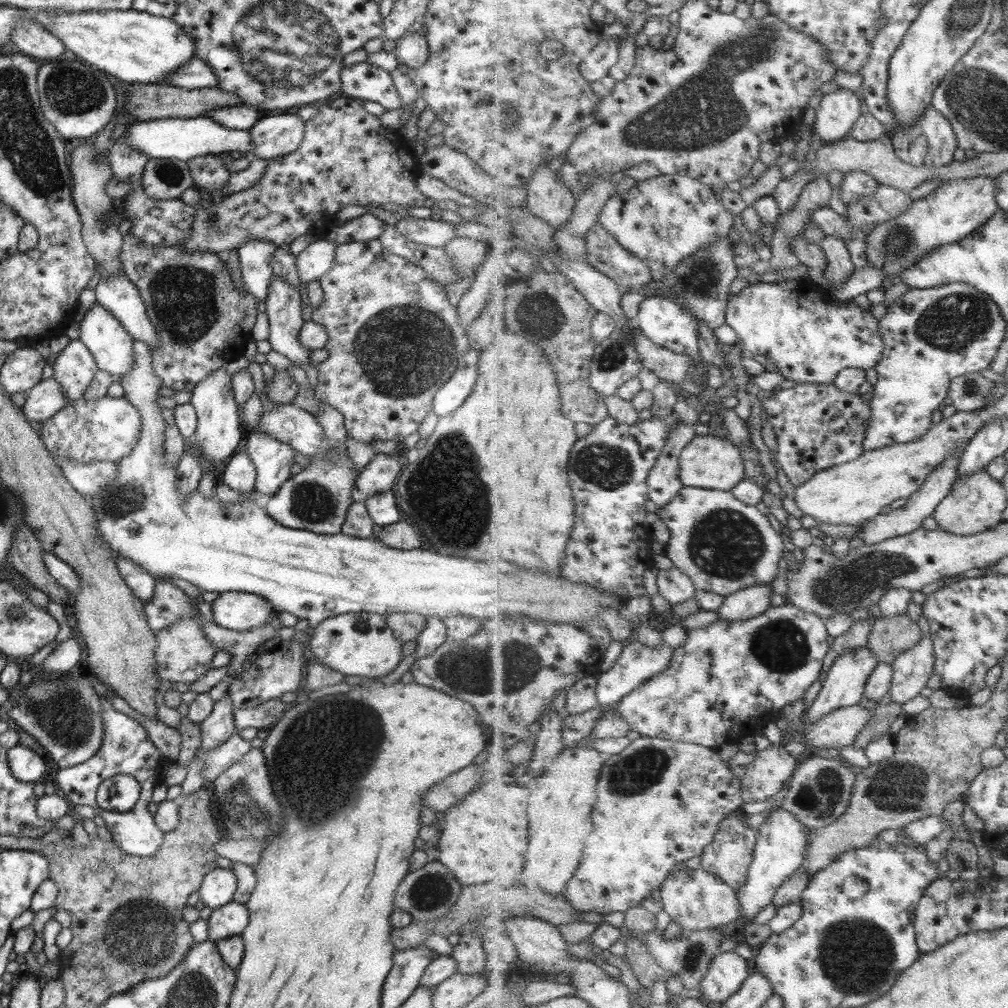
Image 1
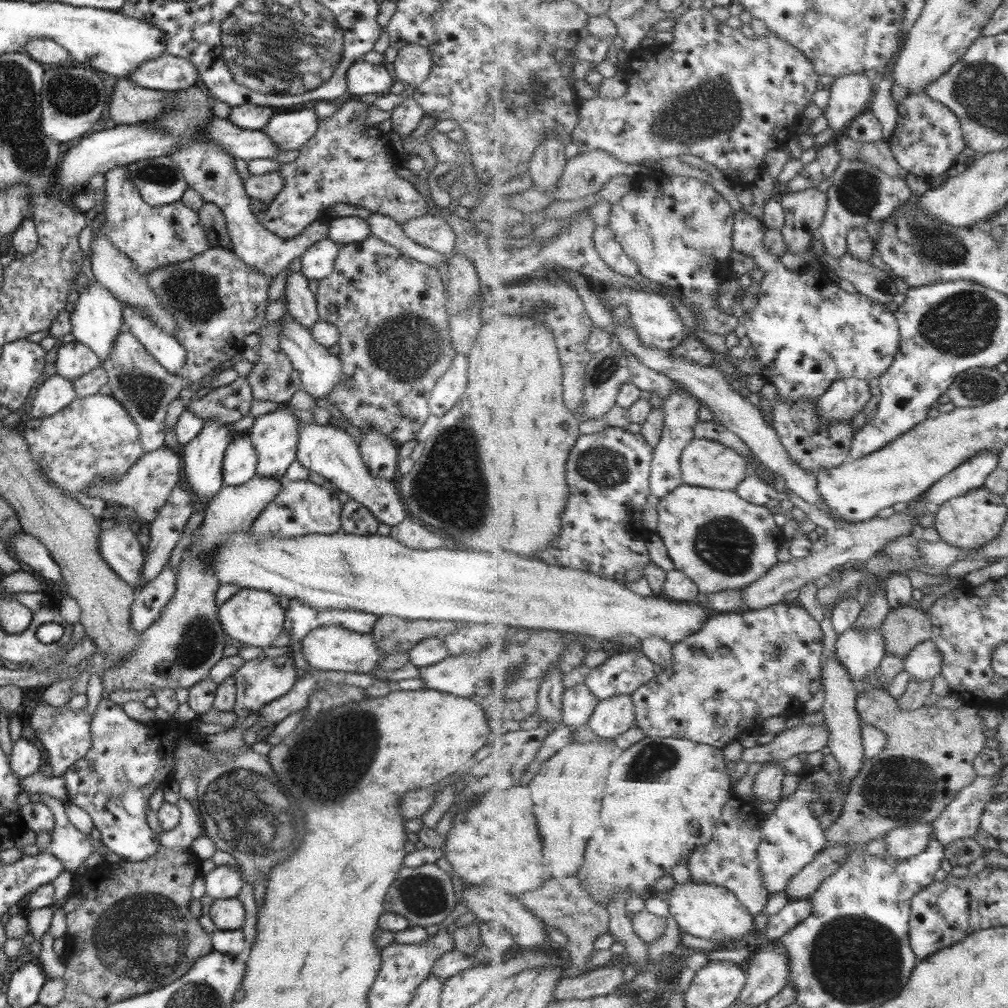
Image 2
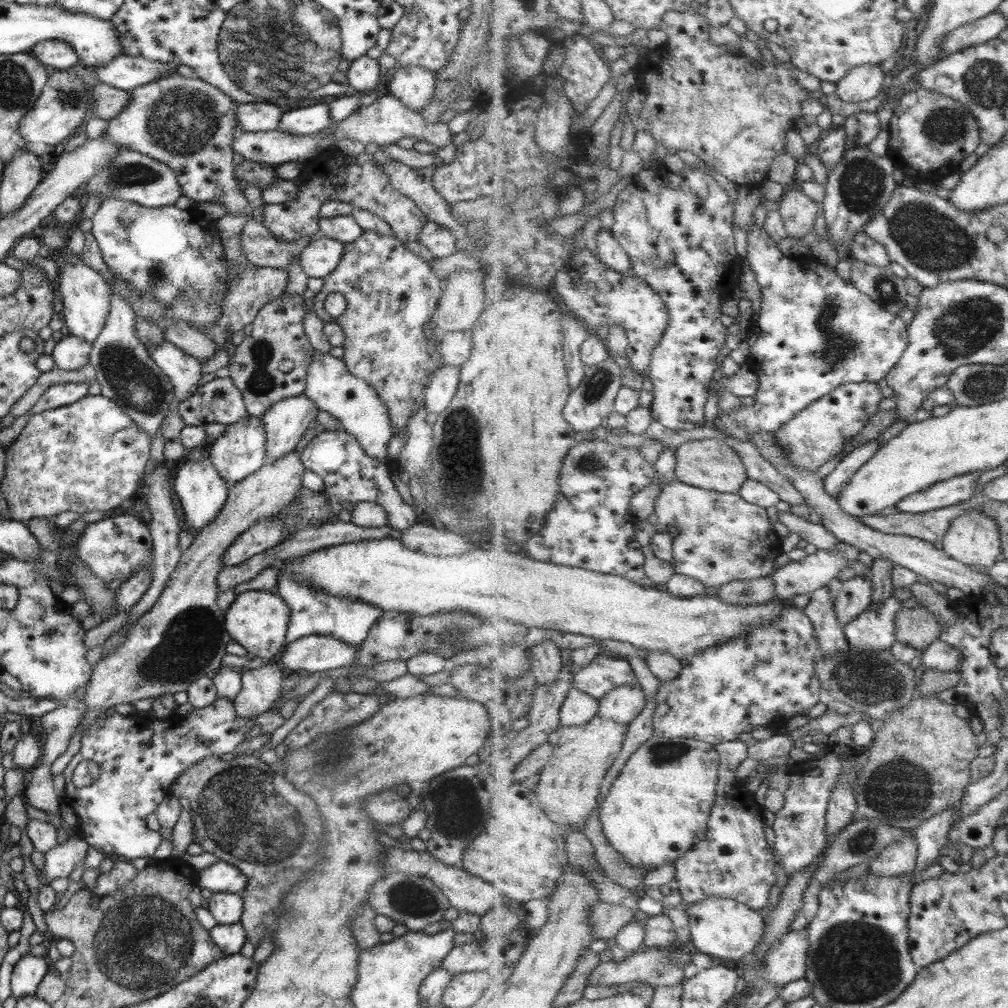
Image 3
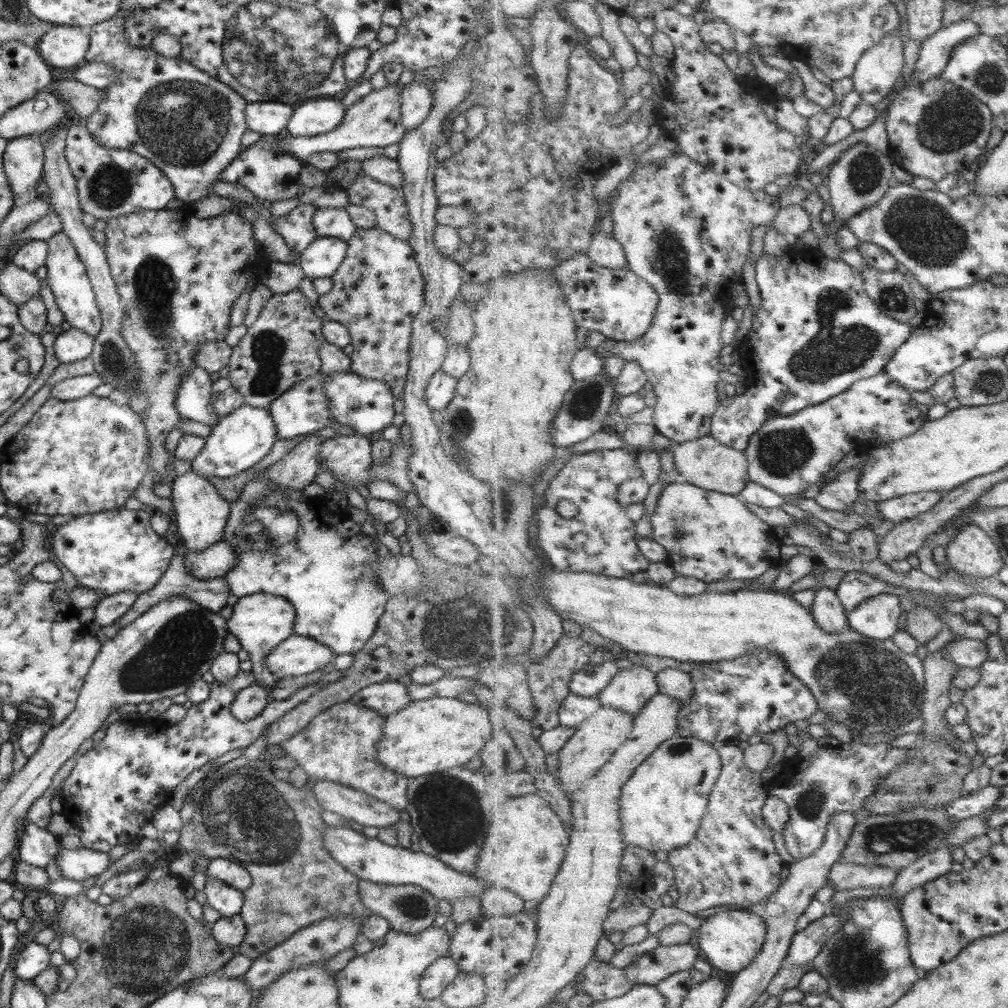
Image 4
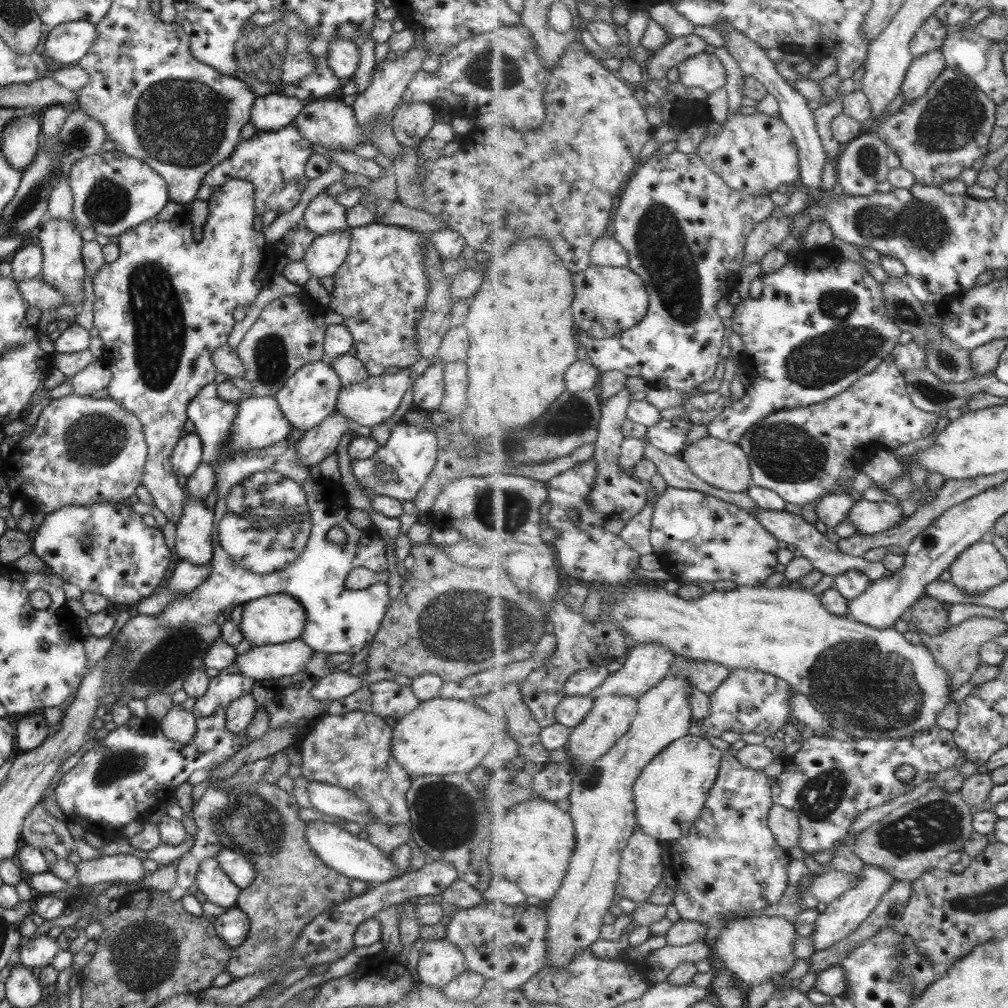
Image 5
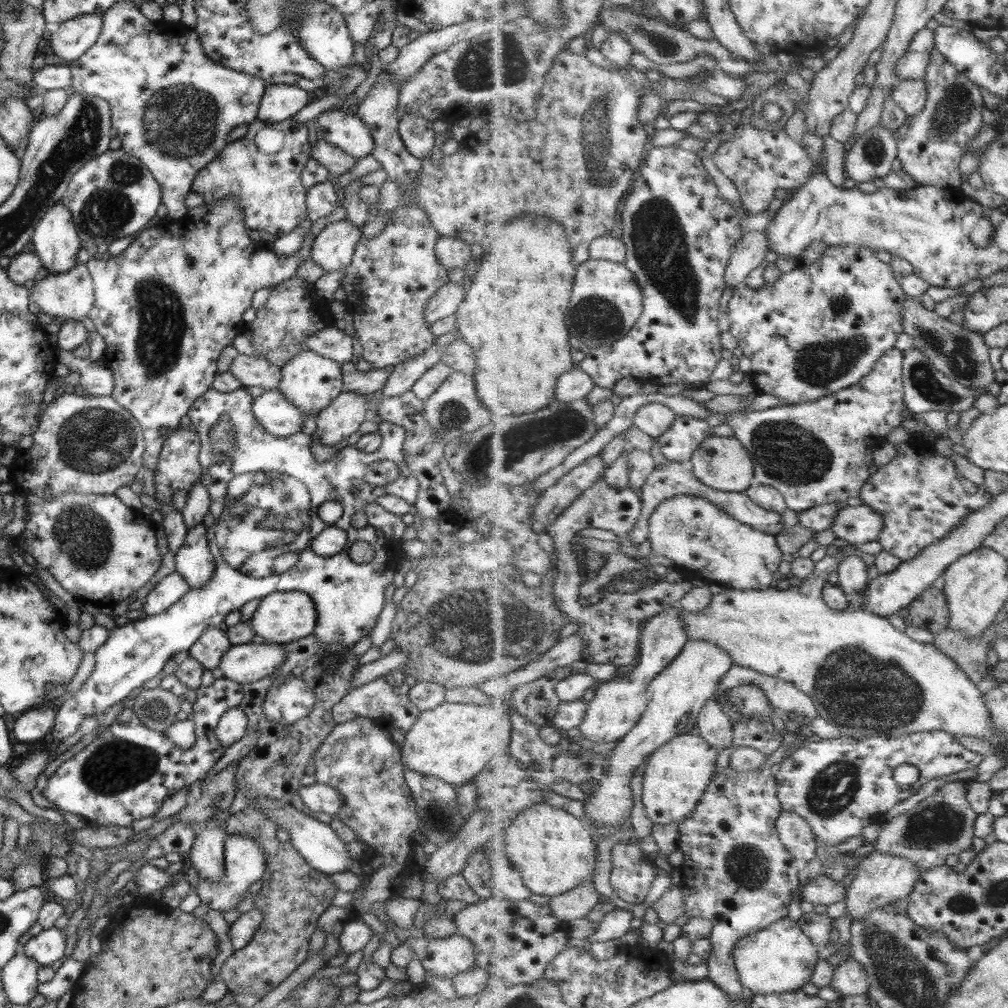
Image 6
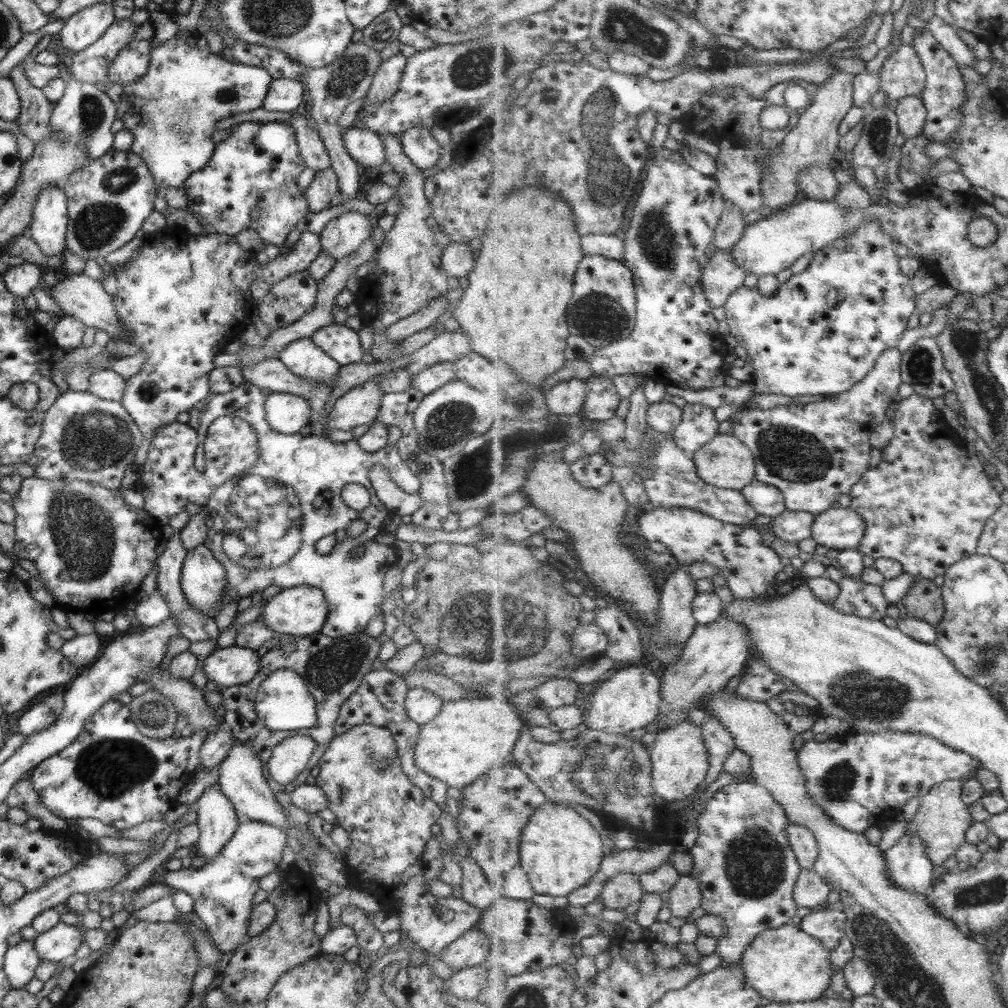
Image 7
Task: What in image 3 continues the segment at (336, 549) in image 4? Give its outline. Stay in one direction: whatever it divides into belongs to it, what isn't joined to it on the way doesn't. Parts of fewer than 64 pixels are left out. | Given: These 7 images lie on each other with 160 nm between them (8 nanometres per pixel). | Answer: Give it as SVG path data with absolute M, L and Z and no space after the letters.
M279 573L276 576L276 587L277 594L288 604L290 612L285 633L285 644L302 636L319 634L331 636L349 646L358 647L382 613L380 608L367 603L351 602L343 597L333 597L310 585L307 581L296 579L289 573Z

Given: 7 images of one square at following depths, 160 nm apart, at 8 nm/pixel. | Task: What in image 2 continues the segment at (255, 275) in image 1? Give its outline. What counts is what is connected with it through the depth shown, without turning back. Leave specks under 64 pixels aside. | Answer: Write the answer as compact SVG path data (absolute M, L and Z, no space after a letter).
M197 85L170 91L170 94L174 94L170 111L147 123L158 126L174 142L180 144L168 154L168 157L179 167L184 181L187 183L187 188L195 190L203 202L215 205L223 214L226 232L230 240L230 249L235 258L239 258L251 270L255 270L263 276L275 278L288 269L291 260L295 261L295 258L300 258L309 246L327 237L328 227L318 221L305 227L301 234L297 234L295 238L289 240L275 237L275 234L259 225L251 212L251 198L245 192L243 181L235 171L234 158L218 144L202 139L196 131L196 128L200 128L206 120L210 120L214 113L218 113L215 100L212 99L210 102L207 93L203 92L201 87Z

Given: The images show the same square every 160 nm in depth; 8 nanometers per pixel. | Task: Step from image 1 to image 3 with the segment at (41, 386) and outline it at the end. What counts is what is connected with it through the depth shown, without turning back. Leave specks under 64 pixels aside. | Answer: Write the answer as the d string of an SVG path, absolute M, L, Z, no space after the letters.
M87 383L56 384L49 387L30 408L29 413L39 414L58 406L67 406L87 395Z

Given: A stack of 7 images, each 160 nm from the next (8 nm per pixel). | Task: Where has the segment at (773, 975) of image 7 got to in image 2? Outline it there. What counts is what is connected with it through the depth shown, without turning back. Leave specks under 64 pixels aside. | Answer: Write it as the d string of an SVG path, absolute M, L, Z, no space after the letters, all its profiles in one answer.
M689 879L686 883L675 885L669 895L670 914L681 930L692 936L724 943L744 940L747 934L755 930L754 914L725 886Z

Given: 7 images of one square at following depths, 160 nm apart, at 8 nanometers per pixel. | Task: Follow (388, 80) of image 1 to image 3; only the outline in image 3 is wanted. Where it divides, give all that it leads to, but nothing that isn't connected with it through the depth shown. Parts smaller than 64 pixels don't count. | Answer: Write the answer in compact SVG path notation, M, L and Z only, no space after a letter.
M367 55L355 57L345 73L348 85L362 94L385 82L384 74L377 64L377 60L371 59Z

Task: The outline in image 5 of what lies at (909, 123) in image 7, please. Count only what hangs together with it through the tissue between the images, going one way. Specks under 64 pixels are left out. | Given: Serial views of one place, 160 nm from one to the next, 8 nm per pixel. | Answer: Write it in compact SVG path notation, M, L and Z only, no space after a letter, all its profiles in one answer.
M942 48L915 58L902 84L905 101L920 100L947 68Z

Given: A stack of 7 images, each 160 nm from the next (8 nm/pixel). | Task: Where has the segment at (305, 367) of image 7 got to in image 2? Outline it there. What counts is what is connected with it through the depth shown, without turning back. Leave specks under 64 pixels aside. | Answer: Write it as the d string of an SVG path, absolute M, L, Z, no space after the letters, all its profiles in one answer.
M289 407L269 411L256 417L249 430L251 444L257 453L255 472L260 477L283 478L283 474L296 455L300 422Z

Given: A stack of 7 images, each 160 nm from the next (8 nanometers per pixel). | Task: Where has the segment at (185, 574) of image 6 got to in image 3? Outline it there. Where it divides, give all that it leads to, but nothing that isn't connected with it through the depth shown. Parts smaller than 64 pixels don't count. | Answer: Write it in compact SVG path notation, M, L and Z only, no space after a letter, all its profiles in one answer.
M206 443L200 449L203 459L195 462L185 460L183 464L181 463L174 468L171 480L173 492L175 492L175 496L179 500L179 506L181 506L183 520L185 520L188 528L193 530L194 534L199 532L204 526L207 526L209 522L213 522L216 515L224 508L224 502L230 485L212 467L208 459Z

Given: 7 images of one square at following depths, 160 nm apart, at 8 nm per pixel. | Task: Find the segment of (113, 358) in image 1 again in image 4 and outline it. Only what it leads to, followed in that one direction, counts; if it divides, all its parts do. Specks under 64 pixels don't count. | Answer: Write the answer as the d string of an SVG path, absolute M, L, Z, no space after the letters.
M55 232L45 244L47 246L47 257L44 262L47 269L46 282L64 320L71 327L82 330L85 334L94 338L97 337L97 333L102 327L100 312L95 304L94 294L87 279L85 268L79 262L71 241L62 232Z

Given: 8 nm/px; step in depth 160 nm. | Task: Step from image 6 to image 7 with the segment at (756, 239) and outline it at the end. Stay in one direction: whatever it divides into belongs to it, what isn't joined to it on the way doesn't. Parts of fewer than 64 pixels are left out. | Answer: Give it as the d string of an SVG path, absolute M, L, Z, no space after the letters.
M731 250L717 251L709 264L702 278L706 297L714 307L724 307L730 295L743 287L748 273L734 260Z

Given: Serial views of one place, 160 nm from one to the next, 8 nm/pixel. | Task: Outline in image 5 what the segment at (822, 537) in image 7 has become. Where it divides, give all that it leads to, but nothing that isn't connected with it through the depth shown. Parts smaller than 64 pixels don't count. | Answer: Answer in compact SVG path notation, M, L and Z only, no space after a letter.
M857 499L855 506L848 514L848 520L855 526L855 532L862 534L877 534L897 527L903 518L901 505L897 502L879 501L870 502L865 499Z

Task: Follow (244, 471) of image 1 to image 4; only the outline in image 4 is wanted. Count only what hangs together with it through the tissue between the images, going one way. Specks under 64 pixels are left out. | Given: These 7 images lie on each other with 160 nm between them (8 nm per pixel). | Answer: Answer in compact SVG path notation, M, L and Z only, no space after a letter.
M243 403L239 408L225 416L218 417L210 434L204 438L201 452L190 462L190 470L201 478L217 476L225 478L257 464L276 440L274 422L268 407L252 407Z

